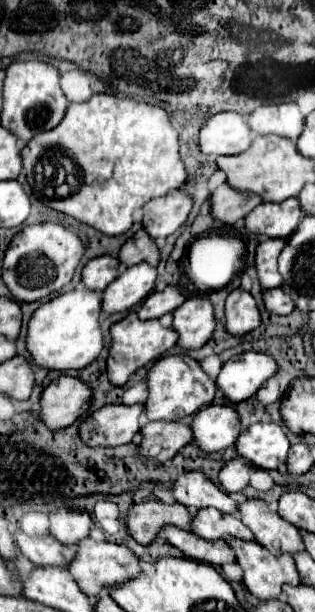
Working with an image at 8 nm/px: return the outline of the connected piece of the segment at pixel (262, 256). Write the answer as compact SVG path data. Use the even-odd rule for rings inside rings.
M268 238L268 240L262 240L256 248L256 270L264 288L282 286L282 276L278 272L278 256L284 250L284 246L286 246L286 240Z

